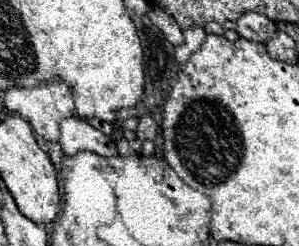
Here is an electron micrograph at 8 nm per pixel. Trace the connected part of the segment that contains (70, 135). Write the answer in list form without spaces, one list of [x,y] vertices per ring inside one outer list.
[[[70,116],[60,122],[60,146],[66,156],[72,156],[80,150],[90,150],[102,156],[112,156],[114,146],[106,134],[90,126],[84,118]]]

